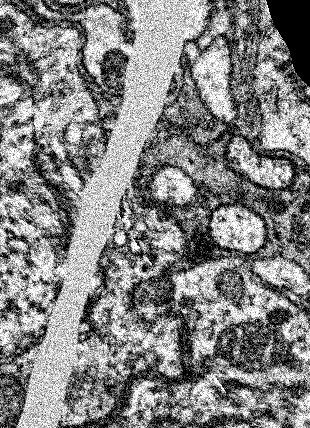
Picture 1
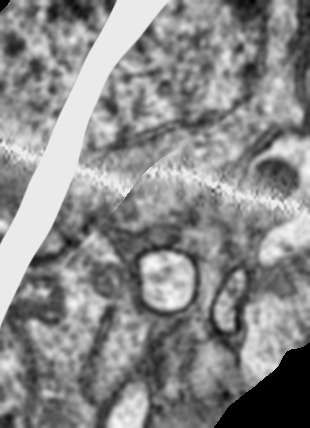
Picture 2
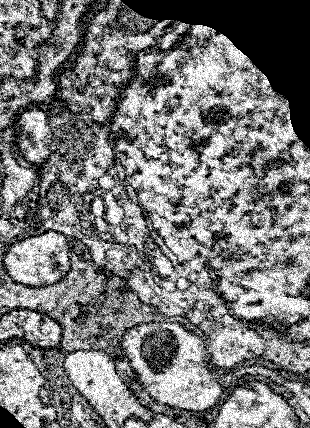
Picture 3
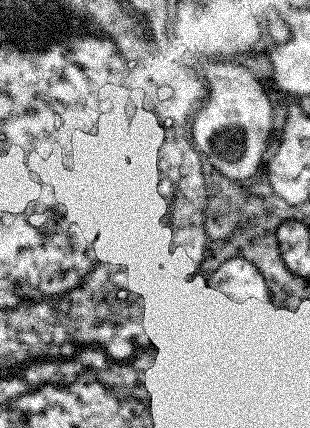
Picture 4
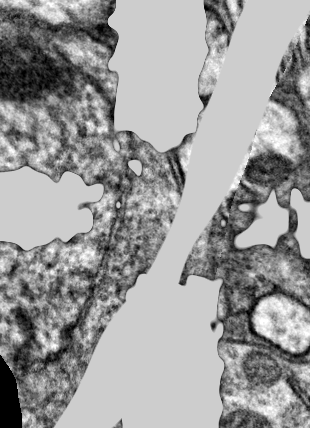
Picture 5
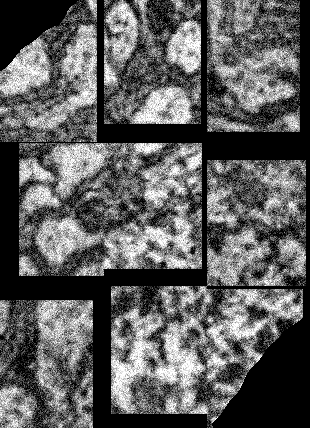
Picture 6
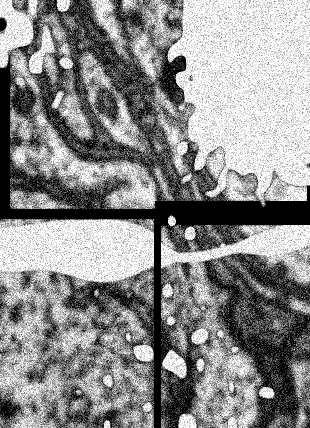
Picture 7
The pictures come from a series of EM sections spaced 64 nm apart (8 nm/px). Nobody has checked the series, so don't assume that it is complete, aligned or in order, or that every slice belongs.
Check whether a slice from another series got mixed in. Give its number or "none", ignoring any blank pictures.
7

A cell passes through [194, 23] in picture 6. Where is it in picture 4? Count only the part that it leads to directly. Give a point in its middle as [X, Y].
[238, 285]

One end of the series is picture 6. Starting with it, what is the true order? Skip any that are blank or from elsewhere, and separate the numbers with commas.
6, 1, 5, 2, 3, 4

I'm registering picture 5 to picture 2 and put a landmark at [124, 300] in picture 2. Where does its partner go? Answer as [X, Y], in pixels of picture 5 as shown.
[289, 367]

